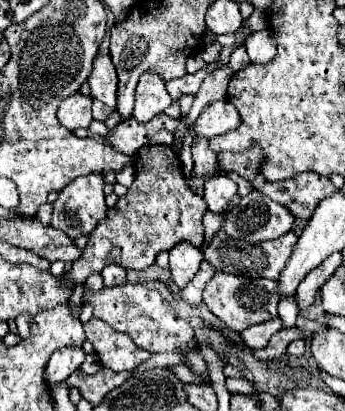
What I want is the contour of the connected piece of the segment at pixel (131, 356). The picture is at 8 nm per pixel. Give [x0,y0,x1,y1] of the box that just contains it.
[83,319,151,373]

